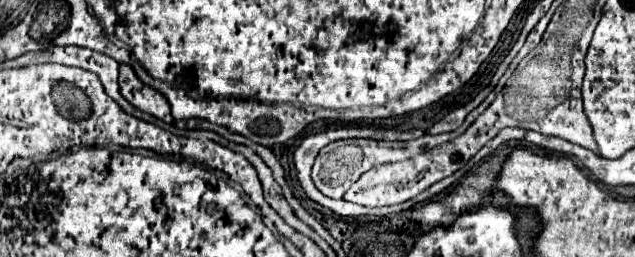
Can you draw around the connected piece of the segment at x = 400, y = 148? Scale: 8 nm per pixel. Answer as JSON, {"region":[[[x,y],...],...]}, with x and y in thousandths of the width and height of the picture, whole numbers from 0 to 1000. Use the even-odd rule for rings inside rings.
{"region":[[[742,440],[720,510],[698,518],[694,533],[691,533],[691,525],[666,525],[663,541],[638,549],[638,556],[609,556],[609,549],[587,549],[587,541],[537,541],[537,549],[518,556],[512,580],[506,580],[506,595],[502,595],[499,619],[496,619],[496,642],[493,642],[493,712],[496,712],[496,728],[499,728],[509,759],[515,759],[515,767],[521,767],[521,774],[537,774],[540,751],[543,751],[575,665],[581,665],[584,650],[657,611],[660,595],[669,595],[669,588],[676,588],[676,580],[682,580],[682,572],[688,572],[688,564],[698,564],[698,556],[723,533],[745,471],[748,471],[748,455],[745,455],[745,440]]]}

